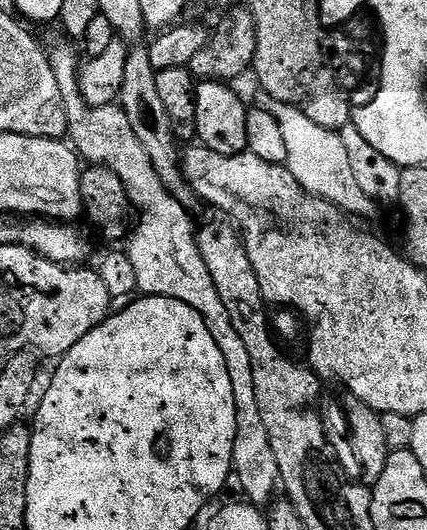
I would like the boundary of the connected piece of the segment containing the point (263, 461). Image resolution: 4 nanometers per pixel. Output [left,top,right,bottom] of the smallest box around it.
[48,43,279,506]

